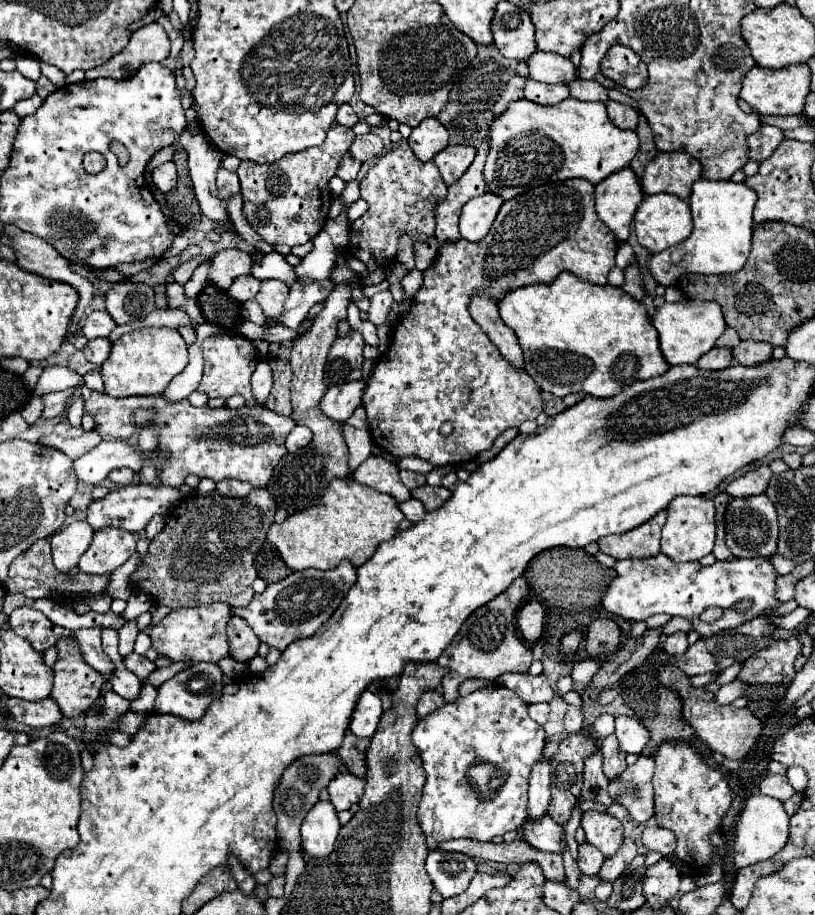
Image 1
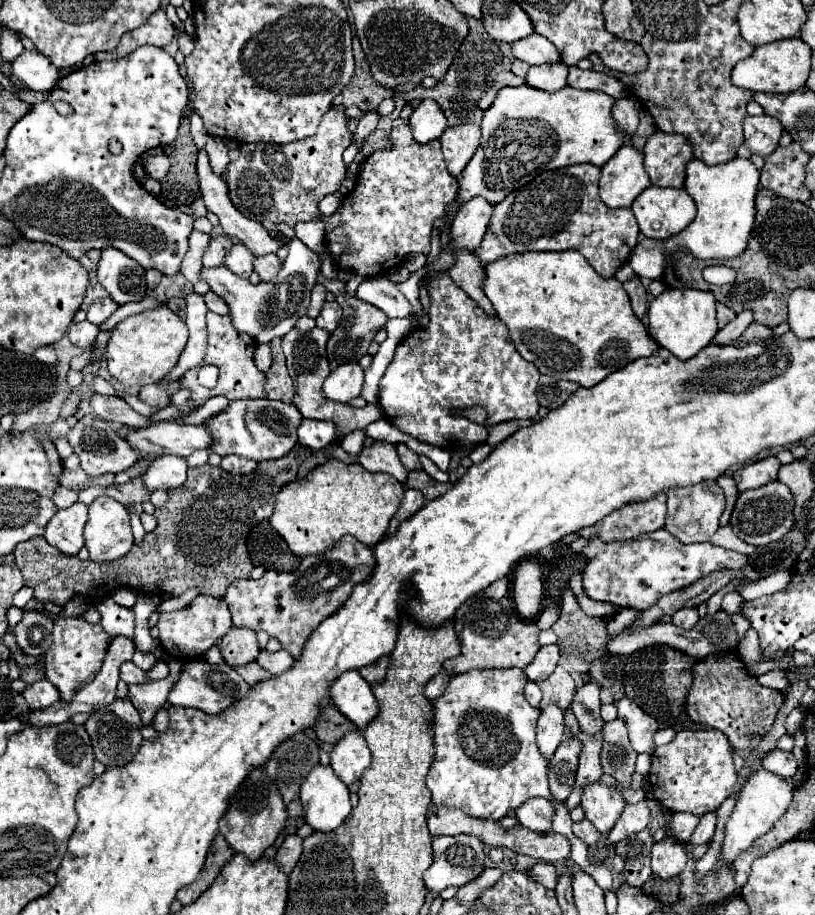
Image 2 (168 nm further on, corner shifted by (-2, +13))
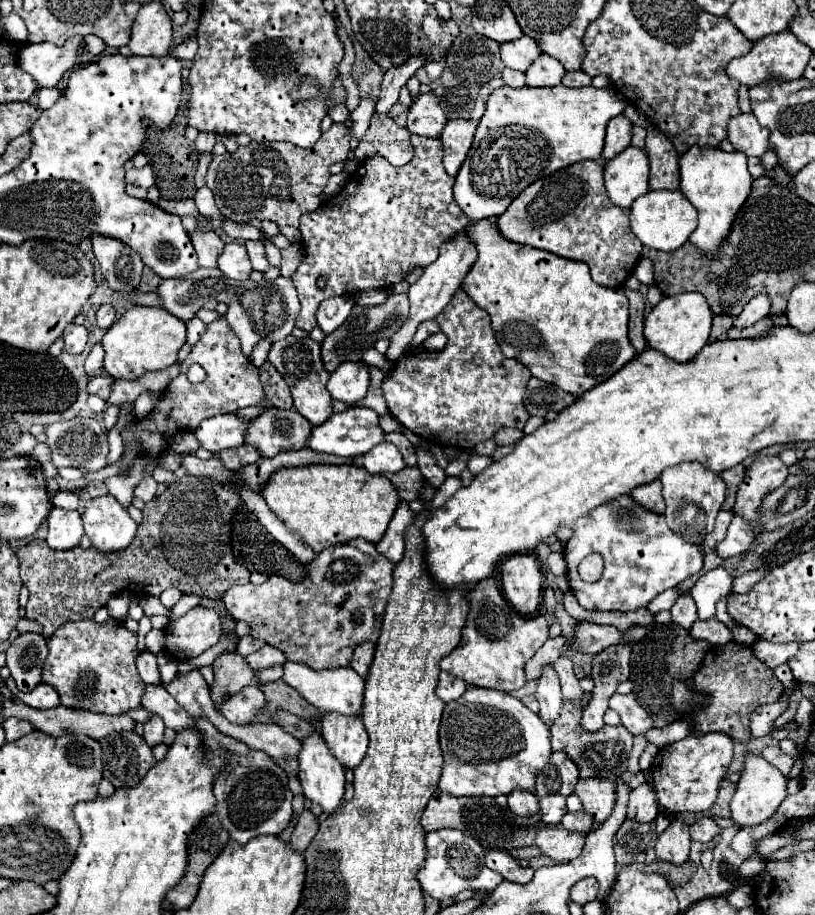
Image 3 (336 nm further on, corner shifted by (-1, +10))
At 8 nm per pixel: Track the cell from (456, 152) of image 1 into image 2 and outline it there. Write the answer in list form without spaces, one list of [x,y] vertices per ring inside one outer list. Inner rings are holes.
[[[464,124],[458,128],[446,128],[440,136],[440,144],[450,174],[460,176],[474,156],[474,150],[480,146],[480,126]]]

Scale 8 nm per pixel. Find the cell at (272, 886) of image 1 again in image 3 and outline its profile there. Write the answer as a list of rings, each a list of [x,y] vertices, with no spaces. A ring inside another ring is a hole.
[[[307,807],[303,809],[303,813],[301,813],[301,817],[299,817],[299,821],[297,821],[297,827],[295,827],[295,831],[293,831],[293,835],[291,835],[291,845],[293,845],[293,849],[295,851],[305,851],[307,849],[307,845],[311,843],[311,839],[315,837],[315,827],[319,827],[319,817],[315,817]]]

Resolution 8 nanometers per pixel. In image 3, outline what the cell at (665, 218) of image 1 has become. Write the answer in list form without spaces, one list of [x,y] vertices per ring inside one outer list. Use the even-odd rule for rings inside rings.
[[[679,189],[649,191],[643,197],[635,199],[631,205],[631,229],[645,247],[657,251],[675,251],[689,239],[695,227],[697,227],[697,209]]]

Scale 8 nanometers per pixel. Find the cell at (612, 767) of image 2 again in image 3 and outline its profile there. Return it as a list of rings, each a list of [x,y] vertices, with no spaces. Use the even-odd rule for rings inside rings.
[[[589,693],[583,695],[583,705],[575,705],[575,703],[563,699],[559,719],[555,719],[549,727],[551,745],[553,745],[553,751],[563,751],[571,757],[571,761],[577,765],[581,777],[603,777],[603,779],[613,781],[615,777],[619,777],[627,771],[627,759],[629,759],[631,747],[633,747],[633,735],[623,725],[617,725],[617,727],[605,725],[593,733],[585,731],[581,727],[581,713],[589,701],[591,701]]]

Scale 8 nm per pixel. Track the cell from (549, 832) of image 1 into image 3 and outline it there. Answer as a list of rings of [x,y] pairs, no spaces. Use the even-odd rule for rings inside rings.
[[[515,789],[507,795],[507,799],[509,799],[509,809],[519,817],[527,817],[539,811],[539,799],[531,791]]]

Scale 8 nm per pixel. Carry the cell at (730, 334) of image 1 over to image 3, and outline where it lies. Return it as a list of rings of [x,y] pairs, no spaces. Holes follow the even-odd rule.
[[[715,315],[715,317],[713,317],[713,329],[711,329],[711,341],[717,341],[717,339],[725,337],[727,329],[733,327],[733,321],[735,321],[735,317]]]

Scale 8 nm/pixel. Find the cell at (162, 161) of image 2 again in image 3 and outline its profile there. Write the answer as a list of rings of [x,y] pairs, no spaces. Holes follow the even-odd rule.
[[[133,167],[133,169],[125,171],[125,183],[133,183],[133,185],[139,185],[139,187],[151,187],[155,183],[151,167],[143,167],[143,169]]]

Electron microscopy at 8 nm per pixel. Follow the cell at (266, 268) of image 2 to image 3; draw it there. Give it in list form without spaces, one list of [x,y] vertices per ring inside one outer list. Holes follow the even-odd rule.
[[[245,241],[245,247],[247,247],[247,253],[249,253],[249,259],[251,259],[253,269],[265,273],[269,269],[269,261],[265,257],[263,243],[261,241]]]

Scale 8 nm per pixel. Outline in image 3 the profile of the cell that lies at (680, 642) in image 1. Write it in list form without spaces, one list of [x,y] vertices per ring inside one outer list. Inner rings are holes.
[[[679,595],[675,605],[671,607],[671,619],[685,627],[685,629],[691,629],[691,625],[697,621],[697,607],[695,607],[695,601],[691,595]]]

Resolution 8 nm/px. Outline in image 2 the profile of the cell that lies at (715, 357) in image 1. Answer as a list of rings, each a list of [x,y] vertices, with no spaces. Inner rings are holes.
[[[742,312],[738,314],[730,324],[726,324],[722,330],[718,330],[718,334],[712,338],[710,344],[718,344],[718,346],[724,346],[724,344],[732,344],[736,342],[742,332],[750,326],[752,322],[752,312]]]

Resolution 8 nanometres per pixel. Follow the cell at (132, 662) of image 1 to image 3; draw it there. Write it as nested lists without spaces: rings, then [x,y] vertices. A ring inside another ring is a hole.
[[[149,651],[139,653],[137,669],[139,669],[141,679],[147,685],[161,685],[161,677],[159,677],[159,669],[157,669],[157,657],[153,653],[149,653]]]

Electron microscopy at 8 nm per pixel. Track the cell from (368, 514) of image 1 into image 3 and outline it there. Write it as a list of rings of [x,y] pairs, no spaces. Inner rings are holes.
[[[355,465],[283,467],[271,473],[261,495],[271,511],[317,553],[357,537],[377,543],[399,505],[399,495],[387,477],[371,475]]]

